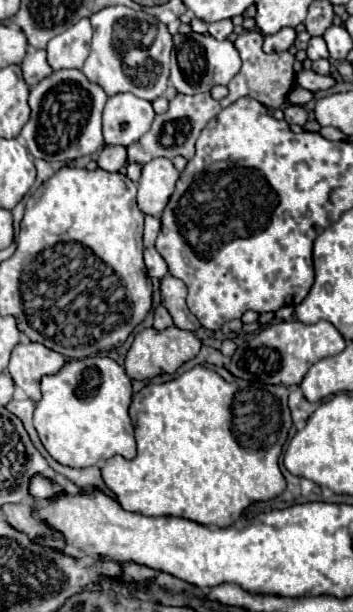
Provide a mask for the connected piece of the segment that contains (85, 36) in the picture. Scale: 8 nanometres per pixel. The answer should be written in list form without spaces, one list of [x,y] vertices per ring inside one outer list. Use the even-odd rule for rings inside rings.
[[[83,18],[63,34],[49,40],[47,44],[49,66],[53,70],[63,68],[81,70],[89,54],[89,42],[91,42],[91,22],[89,18]]]

